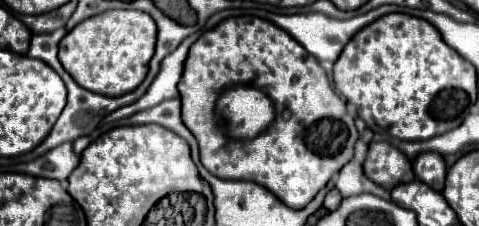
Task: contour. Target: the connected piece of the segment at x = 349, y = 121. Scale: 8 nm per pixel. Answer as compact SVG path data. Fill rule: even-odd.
M230 17L222 21L216 29L202 33L188 53L184 77L180 81L180 97L182 97L182 121L198 139L202 165L220 179L244 179L264 185L292 209L304 209L316 197L316 193L322 187L326 187L330 177L338 173L354 155L354 143L358 139L358 131L354 127L354 117L346 109L346 103L334 95L320 63L312 55L308 55L306 49L298 45L288 33L284 33L284 29L272 25L266 19ZM234 85L252 85L260 89L262 93L272 97L276 107L274 123L258 137L248 141L234 141L232 137L228 137L226 129L220 127L220 121L216 117L216 101L222 97L226 89ZM284 109L292 111L292 117L288 121L284 121L280 115Z

